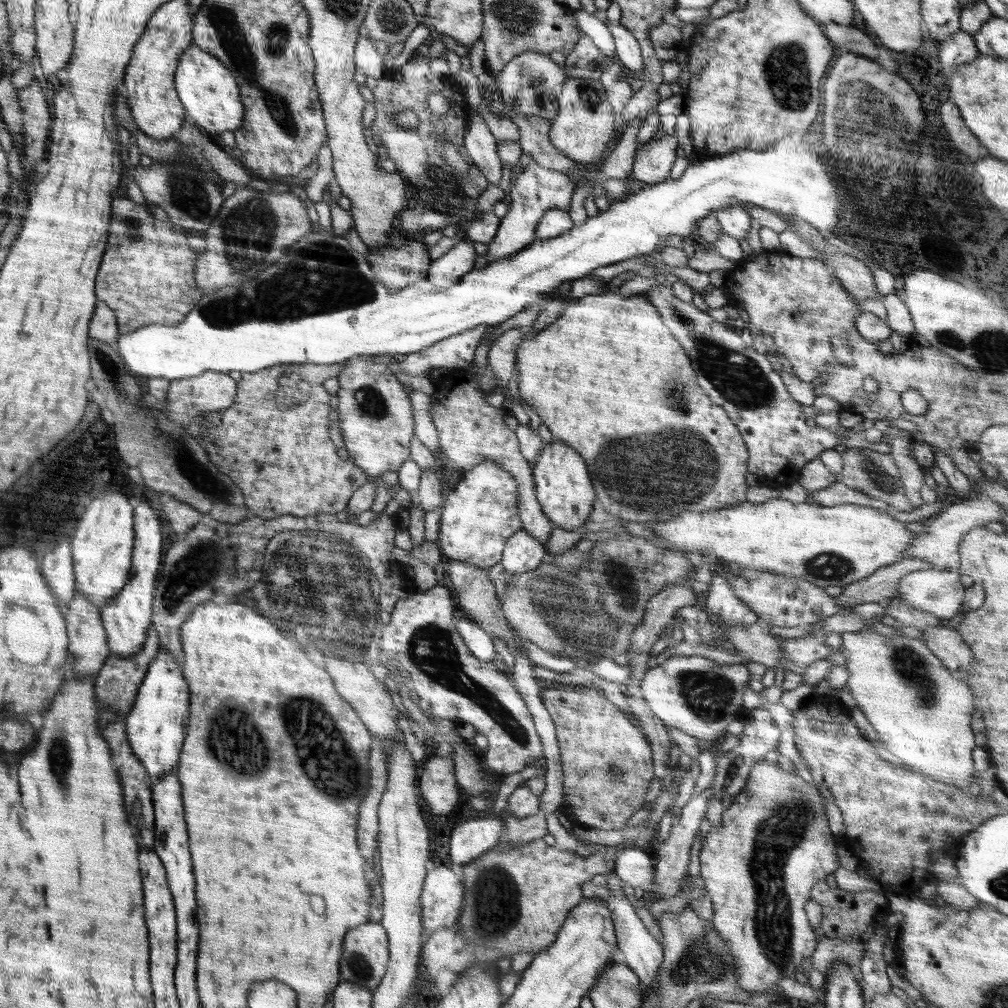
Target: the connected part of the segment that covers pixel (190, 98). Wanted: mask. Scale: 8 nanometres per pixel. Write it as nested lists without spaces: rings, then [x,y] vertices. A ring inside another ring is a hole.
[[[190,45],[190,52],[182,56],[182,64],[178,67],[178,96],[182,96],[182,104],[186,104],[186,114],[197,126],[210,137],[220,135],[224,130],[234,132],[241,127],[244,116],[244,105],[241,101],[240,89],[229,68],[226,68],[209,52],[197,45]]]

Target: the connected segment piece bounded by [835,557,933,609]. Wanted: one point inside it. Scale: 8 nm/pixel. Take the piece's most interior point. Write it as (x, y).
(882, 585)

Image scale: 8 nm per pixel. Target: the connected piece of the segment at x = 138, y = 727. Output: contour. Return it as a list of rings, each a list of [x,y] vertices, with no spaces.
[[[160,647],[159,654],[148,667],[135,706],[125,718],[126,740],[150,776],[152,788],[165,774],[179,767],[181,748],[187,735],[190,704],[190,691],[182,671],[182,666],[178,665],[169,650]]]

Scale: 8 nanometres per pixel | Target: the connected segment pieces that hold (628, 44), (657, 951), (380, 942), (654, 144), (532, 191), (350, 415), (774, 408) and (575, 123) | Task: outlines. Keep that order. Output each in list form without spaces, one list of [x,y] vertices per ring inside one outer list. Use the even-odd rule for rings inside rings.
[[[610,22],[607,27],[615,38],[614,58],[641,78],[644,65],[639,42],[618,22]]]
[[[612,870],[605,872],[605,874],[608,875],[608,885],[606,885],[606,888],[612,890],[612,895],[606,902],[610,909],[610,918],[614,923],[620,960],[638,975],[640,983],[647,990],[651,990],[653,984],[655,984],[655,978],[657,978],[657,972],[659,971],[661,962],[663,961],[663,948],[650,935],[650,932],[637,916],[632,905],[630,905],[630,901],[628,901],[626,895],[622,892],[621,879]]]
[[[368,921],[366,924],[351,928],[344,937],[342,954],[338,961],[342,981],[366,987],[374,992],[386,974],[389,961],[389,940],[385,928],[376,922]]]
[[[675,133],[652,138],[637,147],[631,174],[638,181],[652,185],[668,179],[677,160],[679,142]]]
[[[540,164],[526,167],[512,184],[509,198],[511,207],[506,216],[501,219],[496,237],[488,243],[486,255],[477,255],[473,269],[482,268],[494,259],[509,257],[512,253],[528,246],[535,239],[535,229],[547,210],[562,209],[568,212],[575,189],[576,186],[564,173],[544,168]]]
[[[360,355],[345,361],[337,376],[339,427],[349,459],[370,478],[378,480],[386,470],[397,471],[409,457],[410,442],[415,435],[409,393],[387,364],[374,363],[373,355]]]
[[[662,284],[652,288],[648,293],[642,293],[641,296],[656,306],[662,320],[668,324],[670,332],[674,332],[682,348],[688,352],[692,366],[698,372],[698,384],[714,404],[721,406],[727,412],[730,420],[740,431],[749,454],[747,469],[752,474],[756,474],[759,485],[781,489],[799,482],[802,469],[807,462],[814,460],[824,451],[834,449],[839,444],[838,434],[823,427],[810,427],[806,424],[806,417],[802,412],[803,406],[788,393],[786,385],[782,383],[780,373],[772,368],[766,355],[758,353],[753,347],[745,344],[740,333],[733,331],[724,323],[715,321],[706,311],[701,311],[692,303],[679,300],[670,288]]]
[[[571,78],[564,81],[559,99],[557,115],[553,118],[549,139],[564,156],[579,164],[595,163],[605,156],[616,126],[603,84],[599,80]]]

